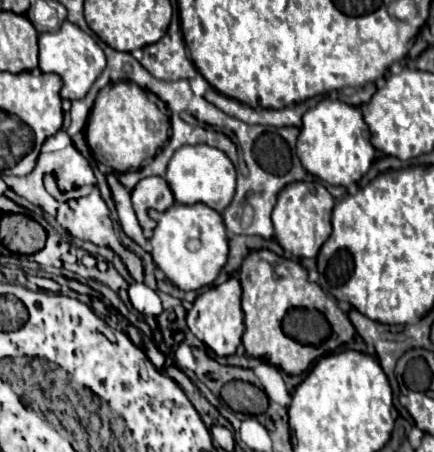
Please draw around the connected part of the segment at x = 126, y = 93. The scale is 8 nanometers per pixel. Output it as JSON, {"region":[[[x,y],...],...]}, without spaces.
{"region":[[[118,81],[106,85],[92,107],[86,125],[86,141],[92,145],[94,157],[114,171],[138,169],[146,159],[152,159],[162,143],[168,139],[170,119],[150,101],[148,93],[132,81]]]}

